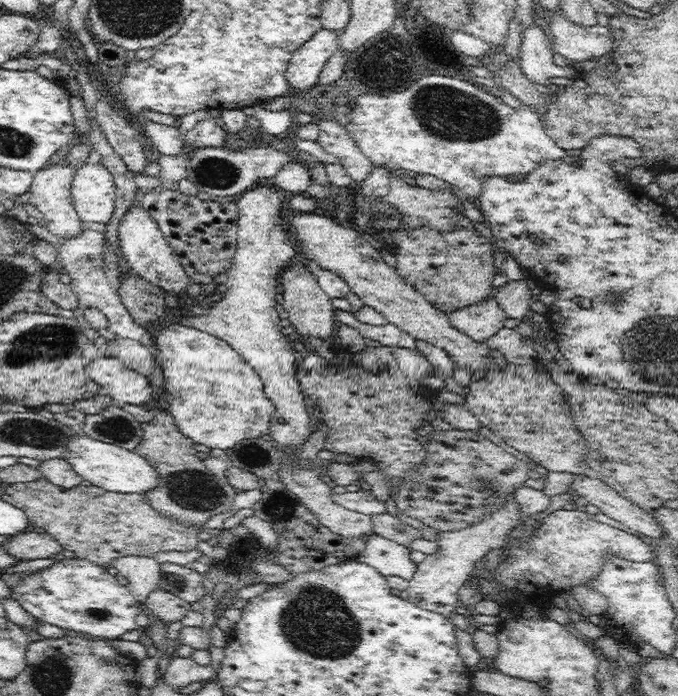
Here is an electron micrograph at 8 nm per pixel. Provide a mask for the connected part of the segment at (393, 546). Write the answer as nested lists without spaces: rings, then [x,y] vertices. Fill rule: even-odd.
[[[372,534],[355,561],[372,566],[382,576],[394,575],[410,580],[417,569],[417,564],[410,558],[410,551],[410,547]]]

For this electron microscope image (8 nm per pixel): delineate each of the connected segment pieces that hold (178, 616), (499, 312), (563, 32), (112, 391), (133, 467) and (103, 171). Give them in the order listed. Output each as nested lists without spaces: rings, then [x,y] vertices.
[[[156,588],[154,592],[150,592],[143,607],[151,611],[157,620],[168,625],[182,620],[188,614],[188,610],[191,610],[188,602],[162,588]]]
[[[493,294],[483,301],[448,314],[452,325],[475,342],[485,343],[504,327],[506,311]]]
[[[558,8],[546,27],[552,35],[553,52],[561,54],[569,66],[576,66],[584,60],[597,60],[614,50],[614,37],[610,27],[580,26],[561,13]]]
[[[98,356],[87,369],[88,377],[119,405],[142,405],[151,399],[152,388],[148,377],[138,374],[113,356]]]
[[[77,435],[70,438],[66,447],[69,452],[66,460],[70,462],[73,470],[90,484],[102,487],[108,492],[146,494],[154,490],[160,480],[154,466],[151,466],[142,456],[118,445]]]
[[[104,163],[78,167],[71,184],[73,205],[80,219],[106,224],[115,207],[115,182]]]

